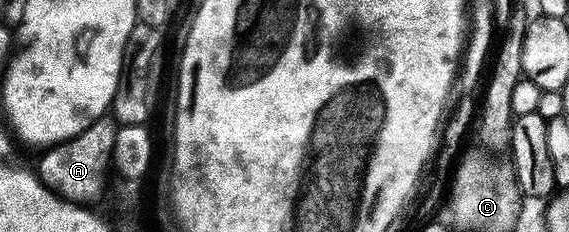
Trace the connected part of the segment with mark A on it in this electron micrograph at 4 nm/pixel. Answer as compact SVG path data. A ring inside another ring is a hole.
M105 116L72 139L49 147L40 160L39 168L36 168L39 180L47 189L71 204L91 205L90 202L96 201L104 190L106 170L109 171L113 157L117 129L115 121Z

